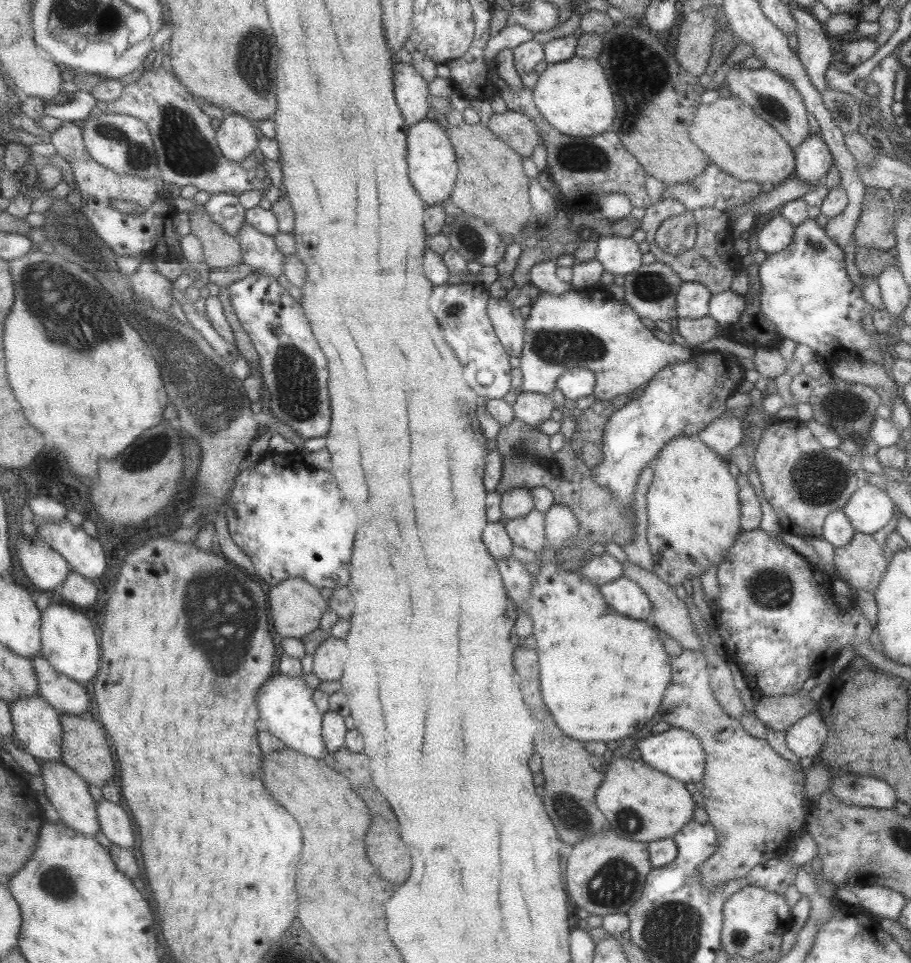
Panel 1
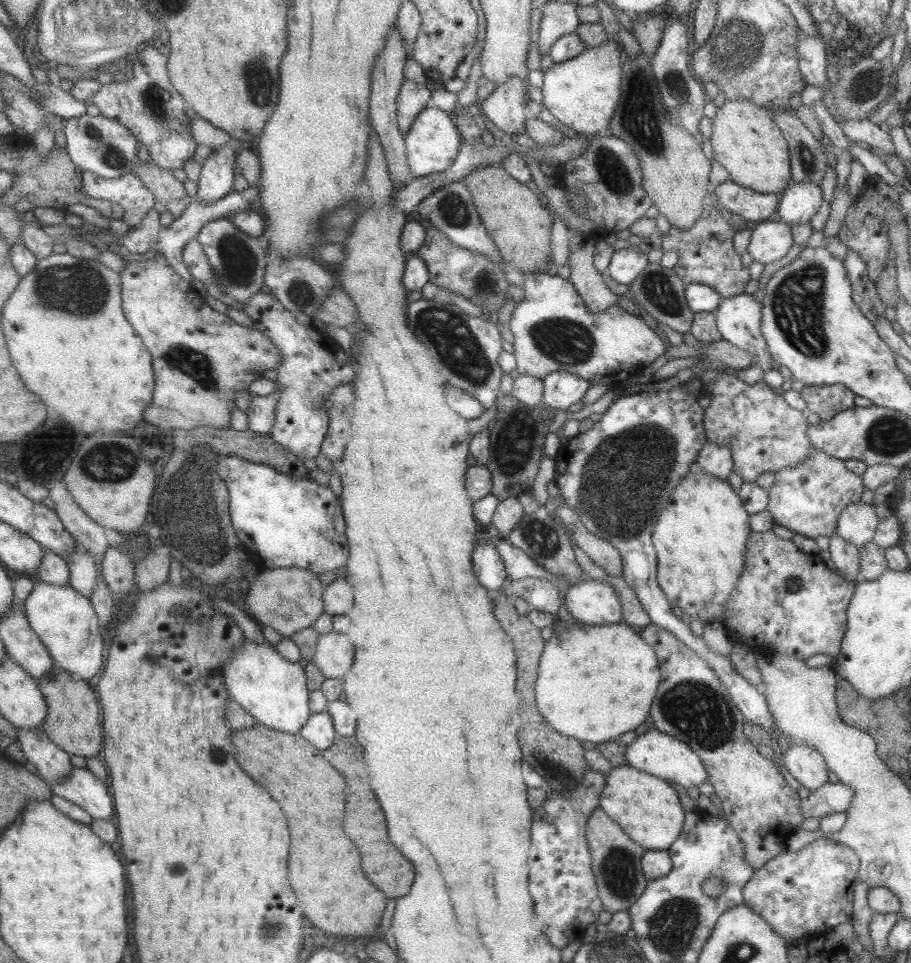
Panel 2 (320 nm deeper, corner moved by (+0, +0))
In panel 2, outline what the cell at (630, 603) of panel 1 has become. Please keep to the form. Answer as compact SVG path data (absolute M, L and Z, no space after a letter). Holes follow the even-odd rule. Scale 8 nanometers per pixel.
M585 579L569 584L563 604L569 614L587 625L603 625L621 622L620 600L608 585L608 582L597 582Z

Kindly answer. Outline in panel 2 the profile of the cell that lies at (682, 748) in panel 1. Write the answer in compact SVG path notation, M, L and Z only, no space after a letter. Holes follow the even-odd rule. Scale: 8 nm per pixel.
M655 728L647 730L645 734L637 736L630 744L627 744L625 760L629 766L645 772L649 776L655 776L667 783L672 782L686 790L690 787L698 787L707 779L705 767L699 756L687 744L673 736L661 734Z

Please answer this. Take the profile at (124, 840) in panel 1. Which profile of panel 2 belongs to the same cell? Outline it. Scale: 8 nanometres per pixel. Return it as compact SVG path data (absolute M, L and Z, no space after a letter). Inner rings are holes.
M71 767L69 776L57 784L51 784L50 790L52 795L85 810L92 819L111 820L114 804L105 786L89 769Z

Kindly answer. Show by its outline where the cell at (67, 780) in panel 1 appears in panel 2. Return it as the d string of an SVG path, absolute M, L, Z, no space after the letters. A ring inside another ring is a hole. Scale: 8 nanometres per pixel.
M41 727L18 730L16 740L27 762L33 764L37 776L49 787L69 776L73 767L69 763L69 754L57 748Z

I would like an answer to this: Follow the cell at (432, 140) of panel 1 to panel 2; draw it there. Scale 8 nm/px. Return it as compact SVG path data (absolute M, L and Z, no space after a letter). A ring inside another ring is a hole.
M432 104L425 107L415 117L409 130L404 134L406 163L409 165L410 176L420 177L443 172L457 156L462 142L463 139L455 127L455 119L452 113L442 111Z

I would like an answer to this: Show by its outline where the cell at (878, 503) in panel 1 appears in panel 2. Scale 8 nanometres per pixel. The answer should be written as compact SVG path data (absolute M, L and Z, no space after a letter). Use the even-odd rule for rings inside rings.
M859 501L848 504L839 513L833 533L856 547L872 542L873 533L879 524L873 505Z

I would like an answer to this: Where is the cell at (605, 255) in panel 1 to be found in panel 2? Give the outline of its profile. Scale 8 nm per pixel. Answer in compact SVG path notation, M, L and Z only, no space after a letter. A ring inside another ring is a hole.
M640 246L615 251L611 256L607 274L617 284L631 284L648 264L646 253L646 248Z

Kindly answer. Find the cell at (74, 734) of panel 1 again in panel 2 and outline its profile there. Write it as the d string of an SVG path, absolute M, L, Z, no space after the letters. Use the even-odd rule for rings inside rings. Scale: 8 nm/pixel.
M55 665L52 671L48 675L41 677L37 683L47 705L47 716L45 716L45 721L41 723L41 728L49 740L57 748L69 755L75 754L77 756L88 757L91 755L96 756L99 751L101 752L103 750L103 738L102 717L99 714L100 706L97 698L95 698L95 693L91 690L87 681L76 679L70 672Z

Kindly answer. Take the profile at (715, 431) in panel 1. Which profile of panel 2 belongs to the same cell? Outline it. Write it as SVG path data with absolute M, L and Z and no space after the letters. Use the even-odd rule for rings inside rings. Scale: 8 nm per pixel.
M706 442L701 447L696 456L696 463L700 466L701 472L721 480L726 480L733 468L730 450L714 442Z

